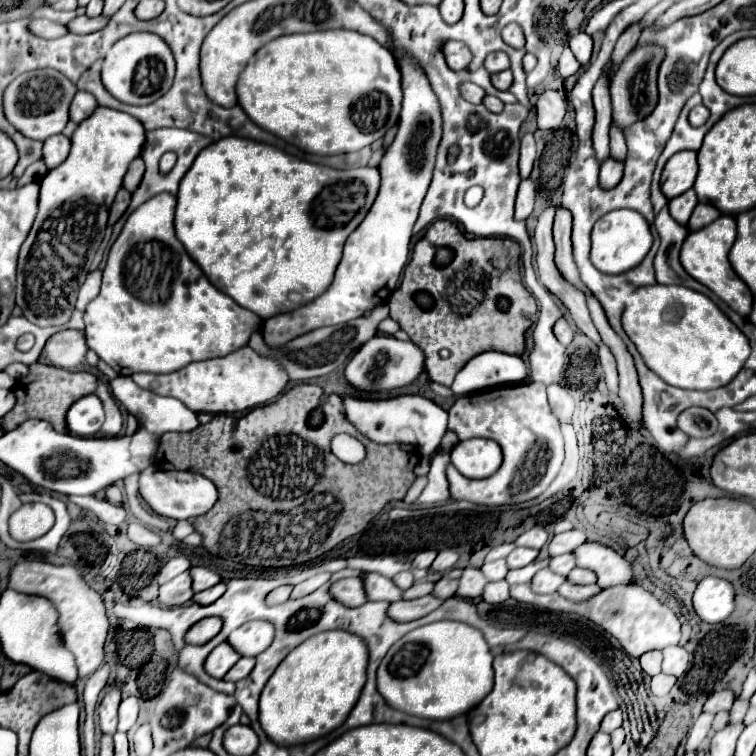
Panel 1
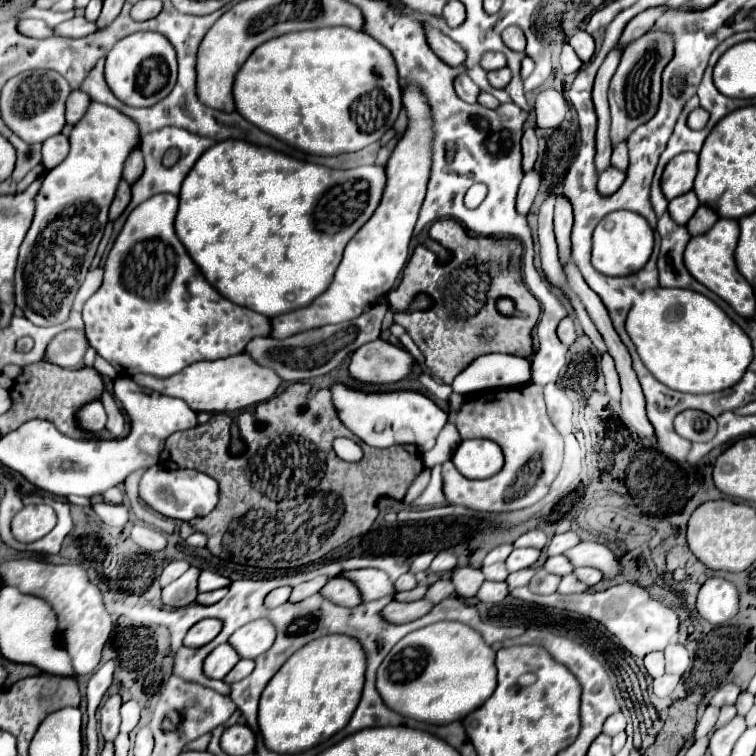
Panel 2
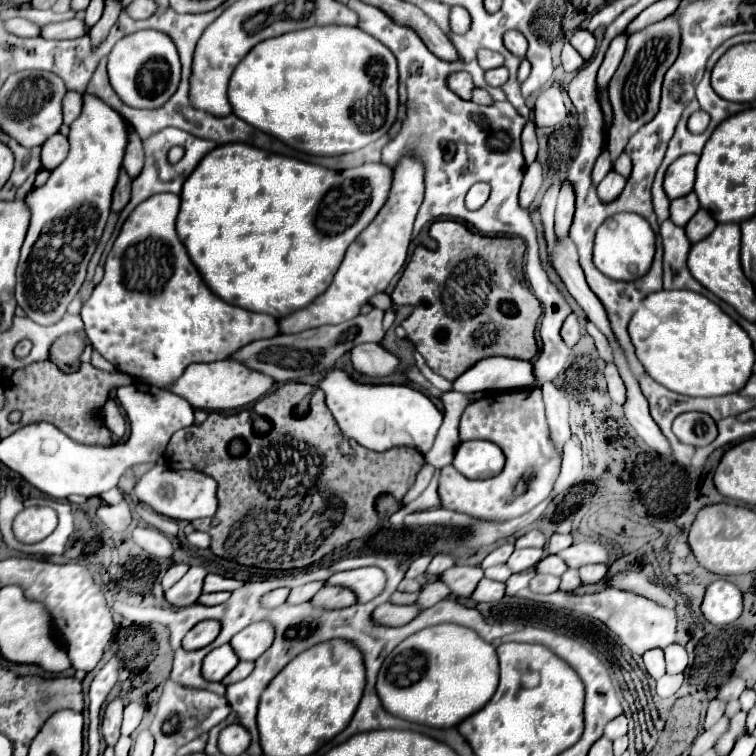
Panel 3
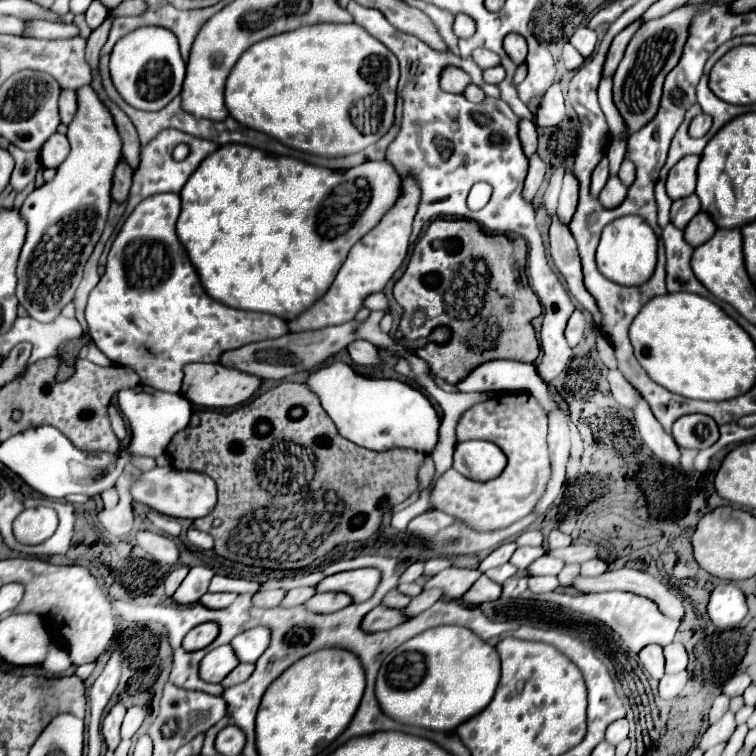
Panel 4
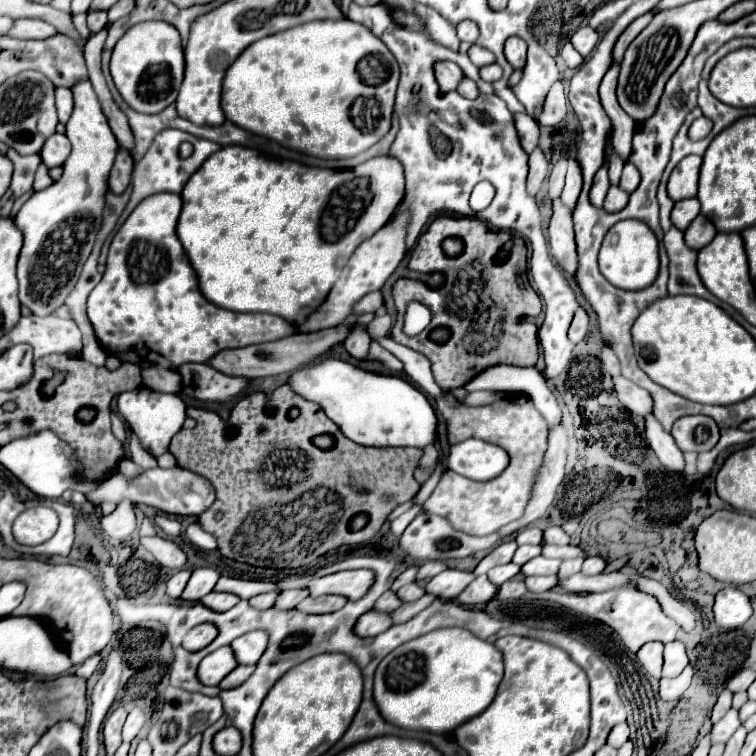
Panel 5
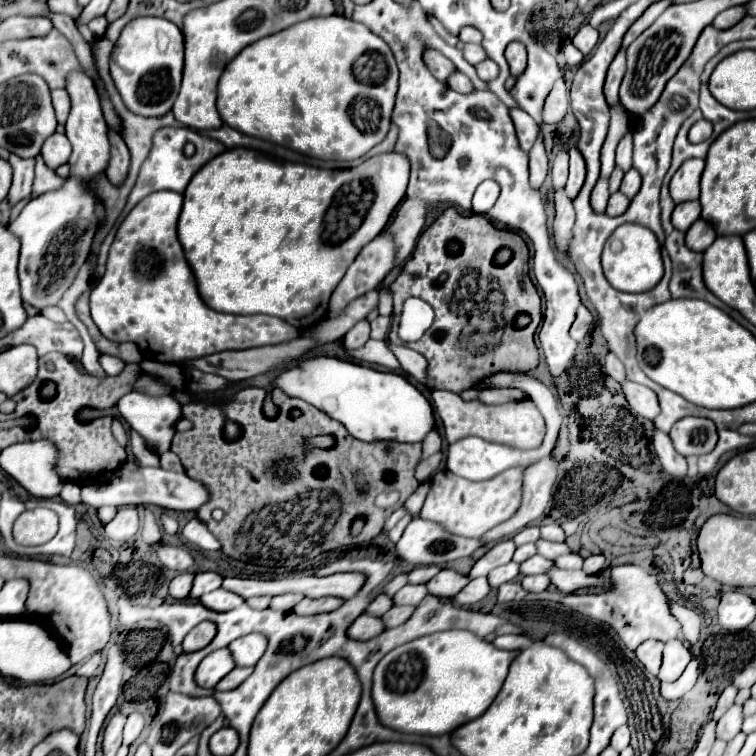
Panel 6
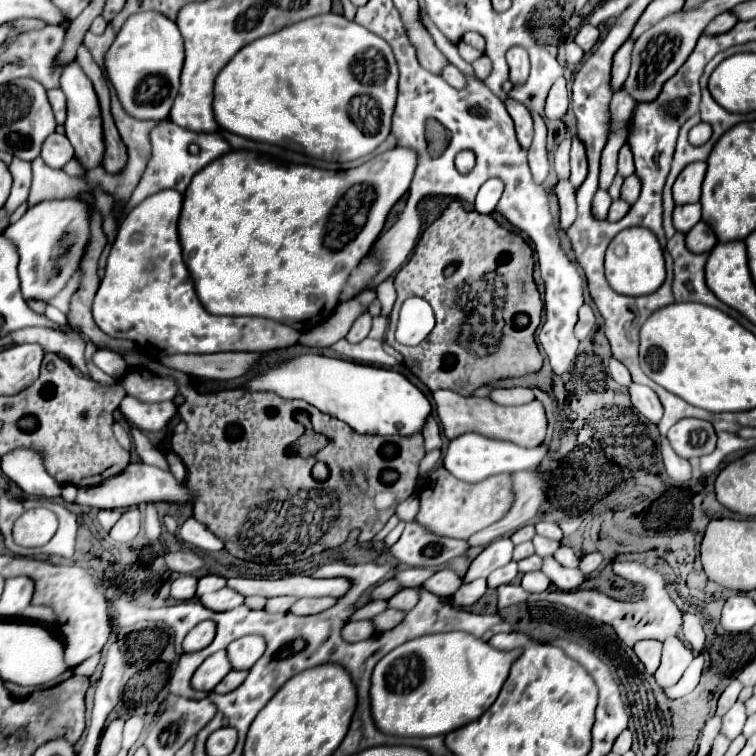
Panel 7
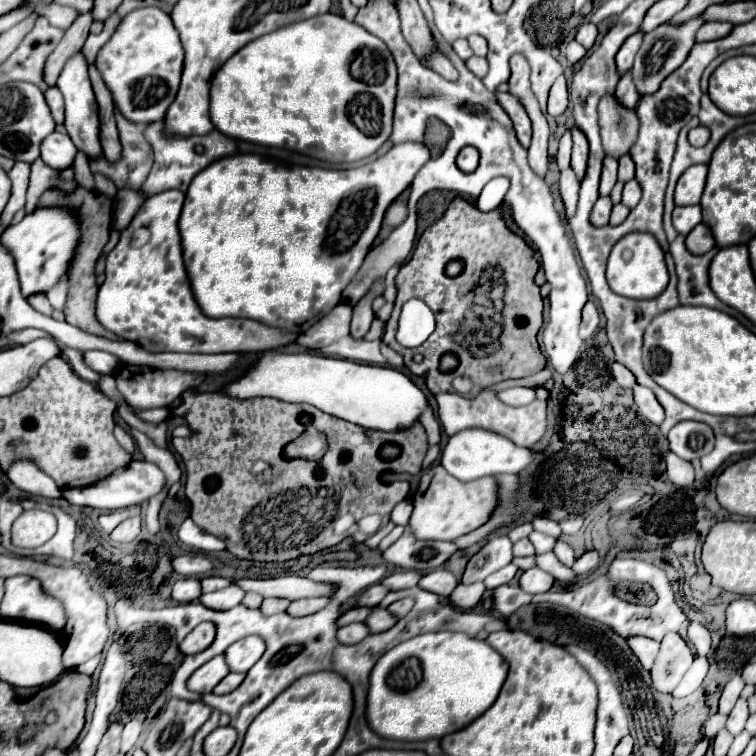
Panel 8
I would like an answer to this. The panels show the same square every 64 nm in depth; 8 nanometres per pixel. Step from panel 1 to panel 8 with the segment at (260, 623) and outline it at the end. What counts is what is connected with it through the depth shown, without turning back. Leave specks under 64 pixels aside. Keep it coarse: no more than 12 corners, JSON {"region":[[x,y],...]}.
{"region":[[260,636],[234,642],[226,652],[230,672],[246,674],[264,654]]}

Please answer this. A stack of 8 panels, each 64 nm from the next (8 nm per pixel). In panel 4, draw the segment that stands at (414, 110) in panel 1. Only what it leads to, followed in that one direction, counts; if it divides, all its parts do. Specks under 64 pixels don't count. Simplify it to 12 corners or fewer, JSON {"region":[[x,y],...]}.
{"region":[[420,190],[352,246],[330,290],[290,332],[350,322],[408,254]]}

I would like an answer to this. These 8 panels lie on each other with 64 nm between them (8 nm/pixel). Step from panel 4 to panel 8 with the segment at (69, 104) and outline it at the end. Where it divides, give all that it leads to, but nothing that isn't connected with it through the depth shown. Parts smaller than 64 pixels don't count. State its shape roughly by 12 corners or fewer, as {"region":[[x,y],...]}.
{"region":[[56,86],[44,92],[54,122],[64,122],[64,98]]}

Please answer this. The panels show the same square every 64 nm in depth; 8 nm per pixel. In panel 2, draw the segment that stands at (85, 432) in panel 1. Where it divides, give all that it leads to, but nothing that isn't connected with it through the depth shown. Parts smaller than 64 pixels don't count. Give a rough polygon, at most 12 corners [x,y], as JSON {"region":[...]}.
{"region":[[90,402],[78,412],[80,428],[102,432],[106,412],[102,402]]}

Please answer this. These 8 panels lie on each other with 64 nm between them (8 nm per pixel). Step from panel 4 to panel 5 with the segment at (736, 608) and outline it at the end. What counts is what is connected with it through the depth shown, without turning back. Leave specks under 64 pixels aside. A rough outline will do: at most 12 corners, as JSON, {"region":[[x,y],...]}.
{"region":[[738,588],[716,594],[714,620],[724,630],[742,628],[752,604]]}

